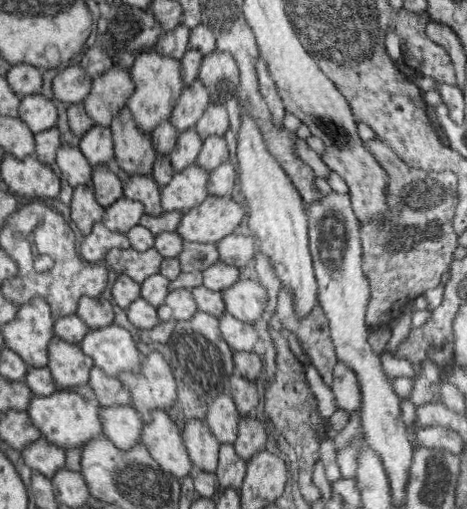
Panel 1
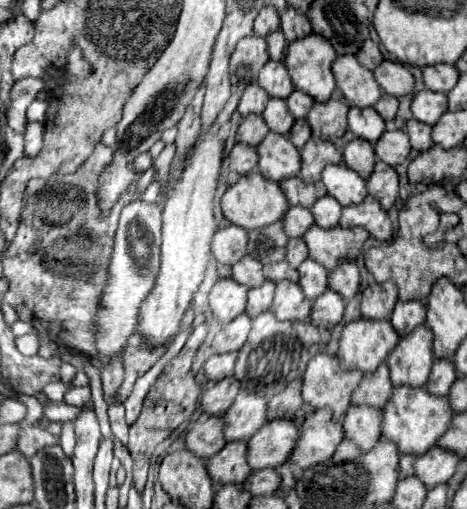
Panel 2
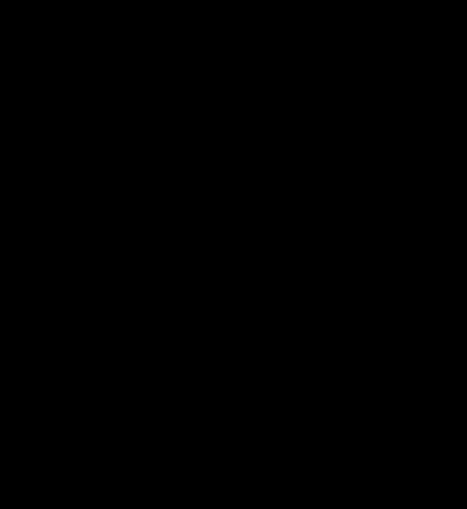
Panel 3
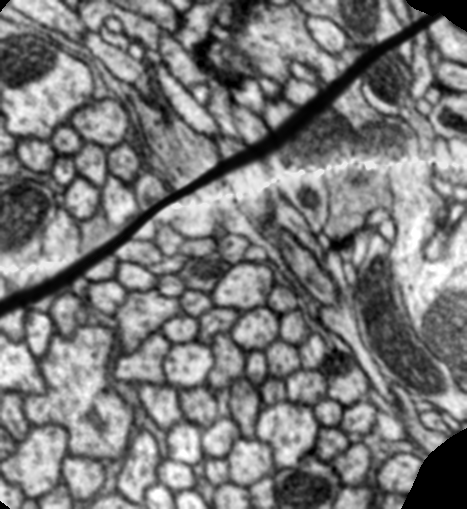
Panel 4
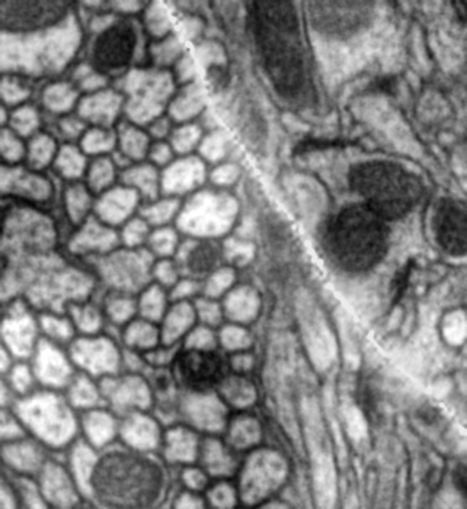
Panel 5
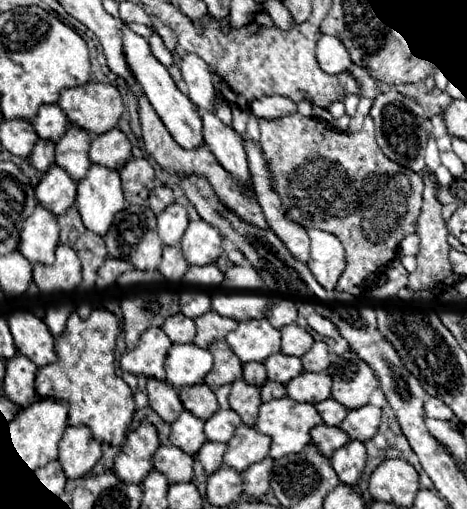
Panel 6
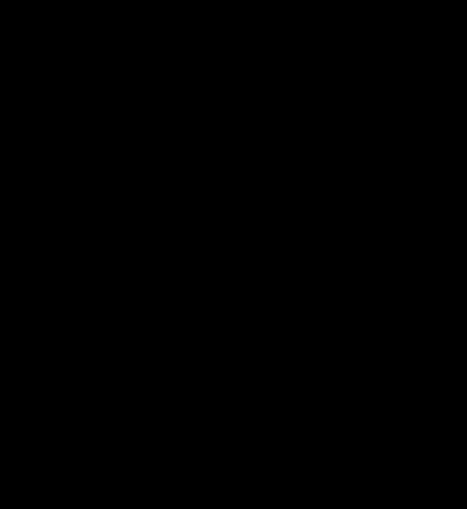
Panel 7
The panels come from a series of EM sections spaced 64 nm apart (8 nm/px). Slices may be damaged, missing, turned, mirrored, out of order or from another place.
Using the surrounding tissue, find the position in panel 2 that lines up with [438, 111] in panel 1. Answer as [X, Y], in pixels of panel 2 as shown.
[33, 112]

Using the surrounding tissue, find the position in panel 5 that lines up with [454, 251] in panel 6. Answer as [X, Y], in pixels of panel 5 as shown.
[401, 105]

